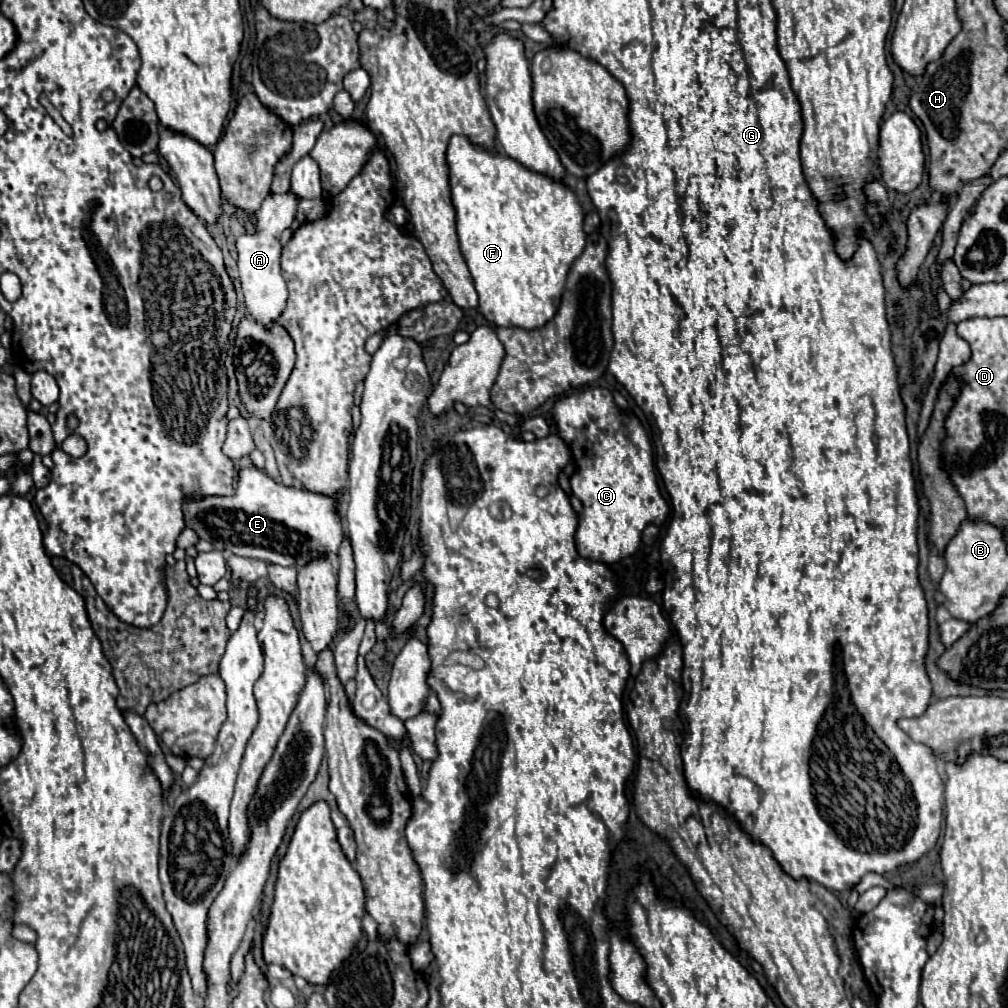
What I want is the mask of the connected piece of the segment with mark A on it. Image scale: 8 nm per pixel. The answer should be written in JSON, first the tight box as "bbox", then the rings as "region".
{"bbox":[236,193,298,327],"region":[[[280,193],[280,195],[268,195],[260,209],[254,211],[256,223],[252,233],[244,233],[236,239],[236,251],[238,251],[238,275],[242,283],[242,293],[246,307],[250,315],[254,315],[262,325],[272,327],[272,323],[278,319],[278,315],[286,307],[286,281],[280,271],[280,255],[282,255],[282,245],[280,245],[280,235],[286,227],[292,225],[294,215],[298,209],[298,201],[292,193]]]}

